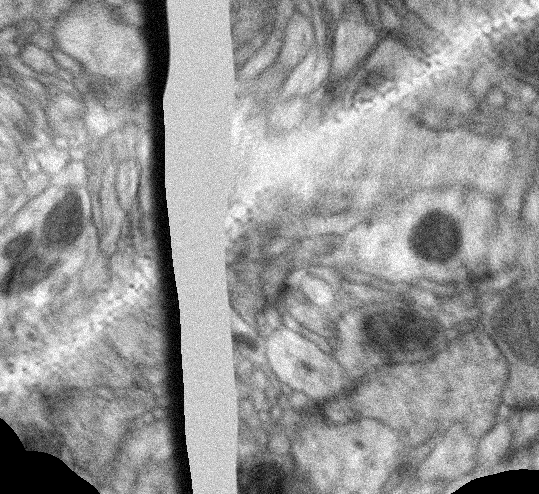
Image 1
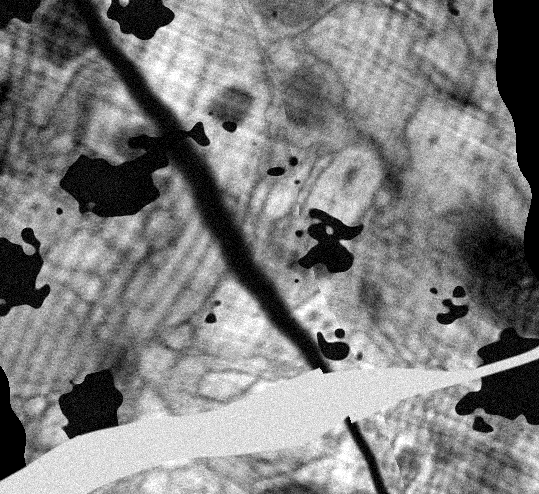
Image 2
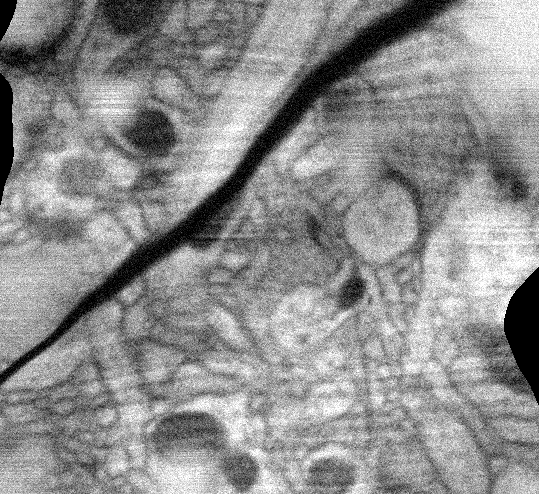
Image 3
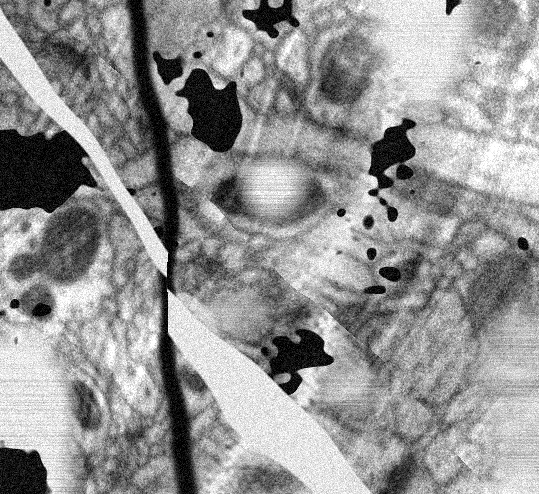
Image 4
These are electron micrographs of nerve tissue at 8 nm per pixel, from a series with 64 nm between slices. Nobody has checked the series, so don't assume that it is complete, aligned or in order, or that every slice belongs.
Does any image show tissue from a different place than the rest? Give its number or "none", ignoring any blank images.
none

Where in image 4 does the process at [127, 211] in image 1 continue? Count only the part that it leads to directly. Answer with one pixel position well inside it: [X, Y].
[155, 201]

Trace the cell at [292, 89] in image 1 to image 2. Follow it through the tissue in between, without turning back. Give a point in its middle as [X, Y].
[123, 224]

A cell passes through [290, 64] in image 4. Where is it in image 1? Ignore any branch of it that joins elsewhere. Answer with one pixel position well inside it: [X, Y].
[355, 38]

